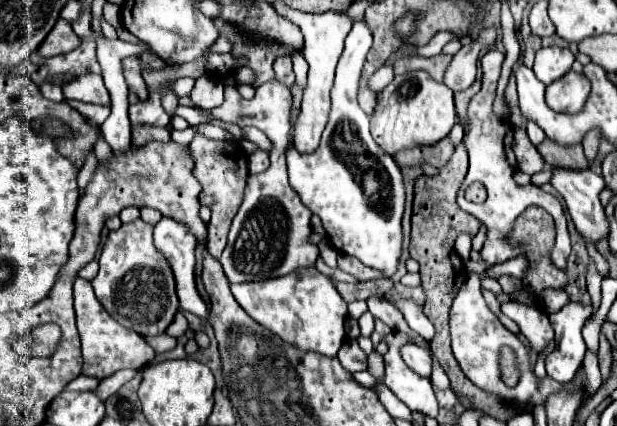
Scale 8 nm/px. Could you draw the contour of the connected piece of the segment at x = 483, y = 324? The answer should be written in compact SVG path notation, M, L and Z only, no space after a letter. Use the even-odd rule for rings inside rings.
M470 274L468 280L464 282L464 286L458 290L452 308L450 308L450 336L452 336L452 352L462 368L462 372L482 390L486 392L494 392L500 400L504 402L514 402L514 404L544 404L548 394L558 392L562 388L566 390L578 390L582 386L582 382L586 380L584 374L578 374L572 382L568 384L560 384L554 382L552 378L544 378L544 380L536 380L534 372L530 370L530 352L528 348L520 342L520 338L516 338L510 330L506 330L502 326L502 322L490 312L490 308L486 306L484 298L482 298L482 276L480 274ZM506 344L514 350L516 354L516 364L520 370L520 378L518 384L514 388L508 388L502 380L500 380L500 368L498 368L498 350L500 346Z

